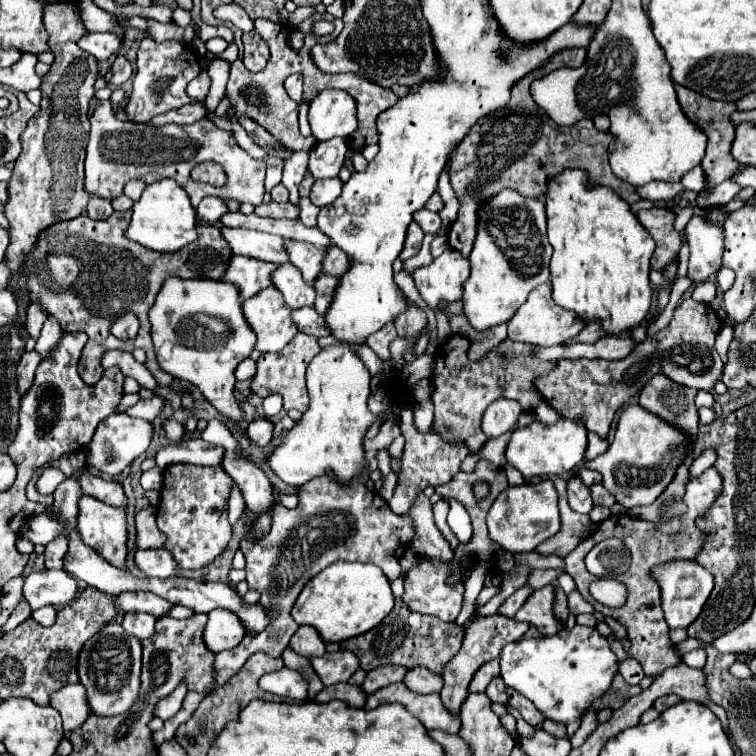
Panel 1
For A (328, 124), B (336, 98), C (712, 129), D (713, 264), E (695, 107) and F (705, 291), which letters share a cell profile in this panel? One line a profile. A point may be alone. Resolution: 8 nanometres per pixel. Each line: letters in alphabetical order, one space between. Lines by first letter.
A B
C E
D
F

